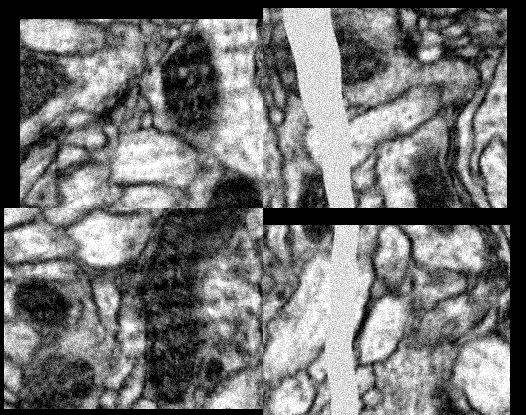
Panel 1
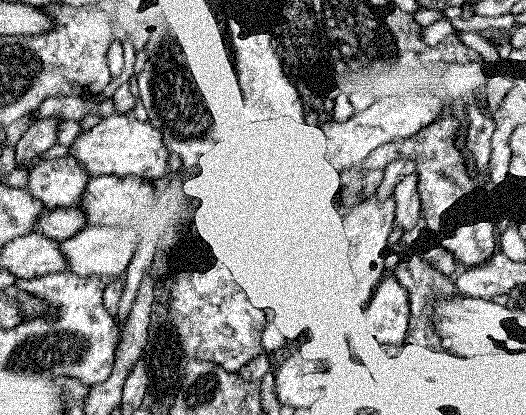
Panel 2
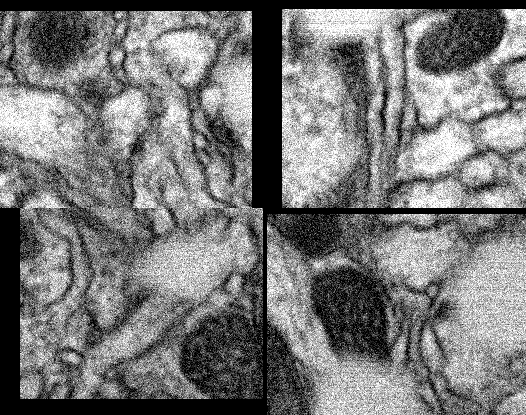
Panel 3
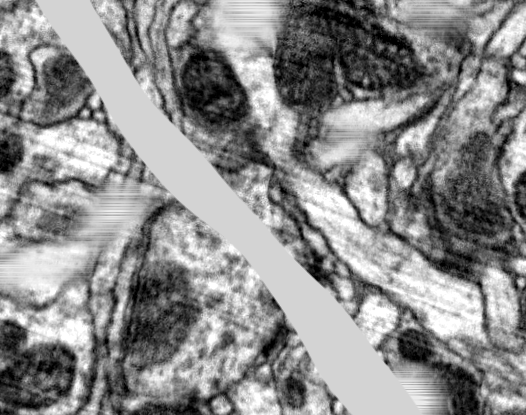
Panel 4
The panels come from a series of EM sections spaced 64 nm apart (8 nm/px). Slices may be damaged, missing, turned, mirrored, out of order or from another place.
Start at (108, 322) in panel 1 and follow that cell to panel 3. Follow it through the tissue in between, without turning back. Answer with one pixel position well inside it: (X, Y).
(406, 130)

